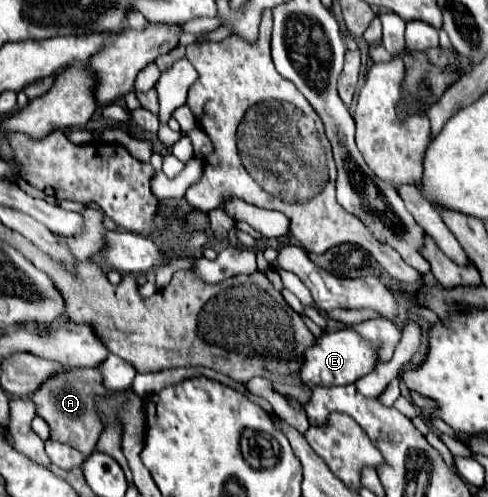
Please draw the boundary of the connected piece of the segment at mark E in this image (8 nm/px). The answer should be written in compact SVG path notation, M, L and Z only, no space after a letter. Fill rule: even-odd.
M343 328L337 332L325 332L323 338L315 338L315 342L309 348L305 348L303 364L297 370L297 378L303 384L345 386L369 374L373 368L375 368L375 344L369 344L357 332Z

